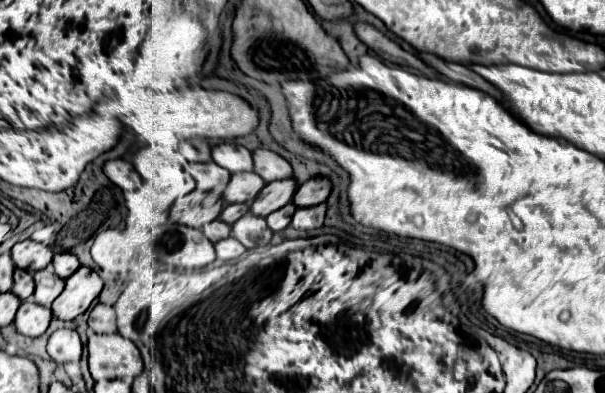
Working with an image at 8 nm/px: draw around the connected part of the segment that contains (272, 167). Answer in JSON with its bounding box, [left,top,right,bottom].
[253,150,293,182]

